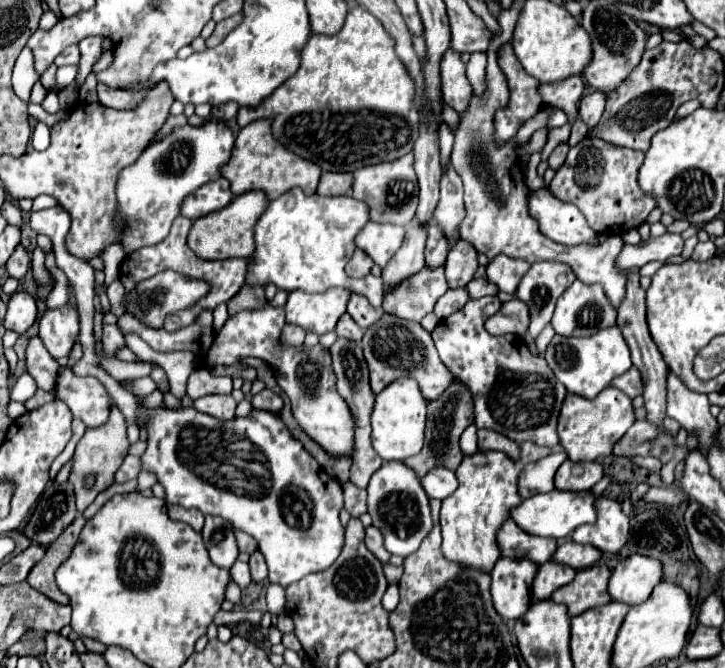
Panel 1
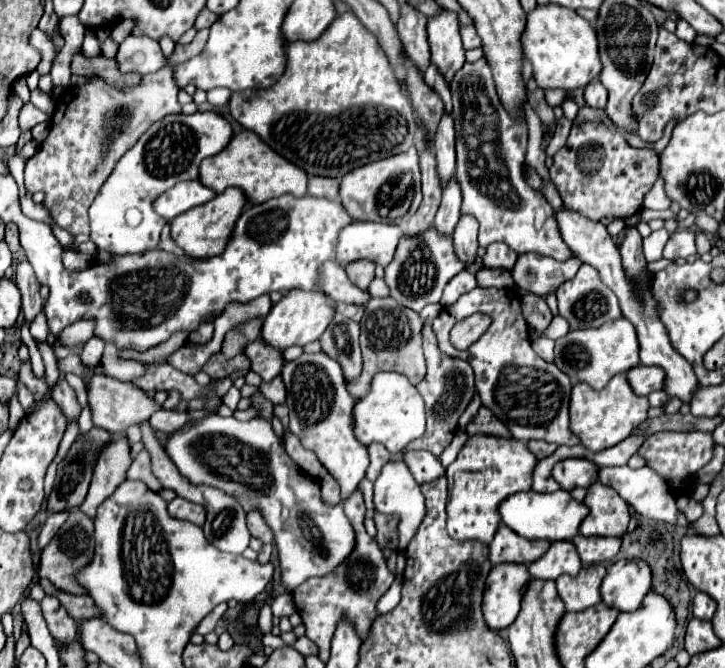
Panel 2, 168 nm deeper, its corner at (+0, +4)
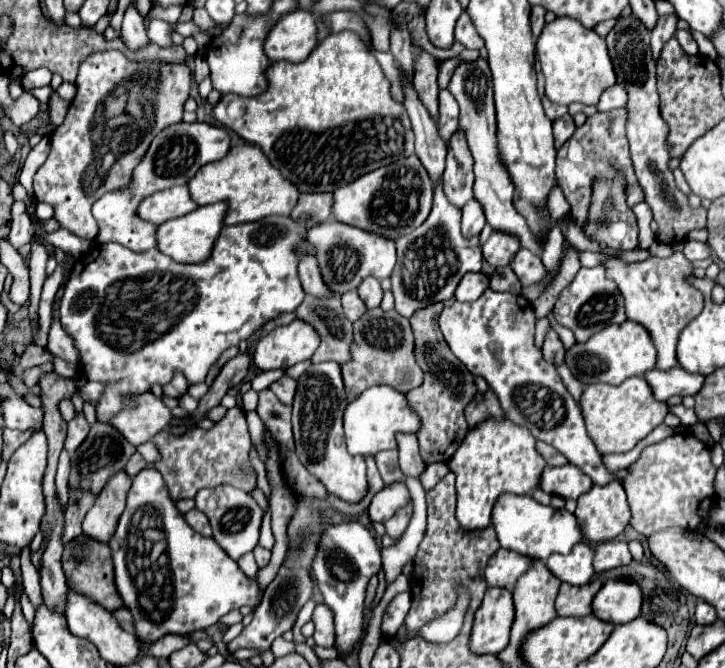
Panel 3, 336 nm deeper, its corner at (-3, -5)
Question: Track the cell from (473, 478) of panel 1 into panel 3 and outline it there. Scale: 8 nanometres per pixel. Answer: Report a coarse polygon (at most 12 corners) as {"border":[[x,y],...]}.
{"border":[[488,420],[448,462],[456,520],[484,530],[500,494],[530,494],[546,462],[526,428]]}

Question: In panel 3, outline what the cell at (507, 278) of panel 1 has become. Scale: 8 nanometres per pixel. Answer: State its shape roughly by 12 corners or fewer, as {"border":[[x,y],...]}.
{"border":[[492,232],[482,246],[494,268],[508,266],[520,250],[518,238]]}

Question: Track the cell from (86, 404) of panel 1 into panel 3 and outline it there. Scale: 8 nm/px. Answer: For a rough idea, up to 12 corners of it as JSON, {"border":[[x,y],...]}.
{"border":[[152,392],[138,394],[112,426],[138,446],[166,428],[170,410]]}

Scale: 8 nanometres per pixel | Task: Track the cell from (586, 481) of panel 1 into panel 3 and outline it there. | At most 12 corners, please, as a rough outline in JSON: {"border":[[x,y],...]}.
{"border":[[572,464],[546,466],[540,488],[578,500],[592,480]]}

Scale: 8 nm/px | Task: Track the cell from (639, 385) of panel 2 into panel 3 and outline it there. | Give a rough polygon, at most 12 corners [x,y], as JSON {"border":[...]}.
{"border":[[682,368],[650,370],[644,380],[658,402],[694,396],[704,376]]}

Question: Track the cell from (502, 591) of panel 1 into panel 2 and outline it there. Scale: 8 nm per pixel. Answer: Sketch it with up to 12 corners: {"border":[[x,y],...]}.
{"border":[[495,565],[483,591],[491,631],[515,621],[529,579],[525,565]]}

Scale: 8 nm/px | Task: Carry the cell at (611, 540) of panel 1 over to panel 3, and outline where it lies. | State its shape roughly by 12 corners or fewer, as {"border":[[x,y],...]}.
{"border":[[618,482],[592,486],[574,514],[592,544],[630,524]]}

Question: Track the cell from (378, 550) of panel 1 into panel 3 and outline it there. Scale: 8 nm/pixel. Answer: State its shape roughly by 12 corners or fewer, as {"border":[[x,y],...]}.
{"border":[[412,504],[398,510],[384,522],[386,534],[394,540],[406,530]]}

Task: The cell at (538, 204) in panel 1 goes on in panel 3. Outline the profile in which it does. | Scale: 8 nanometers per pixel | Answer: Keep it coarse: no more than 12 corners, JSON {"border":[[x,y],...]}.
{"border":[[676,252],[602,262],[670,370],[678,334],[704,308]]}

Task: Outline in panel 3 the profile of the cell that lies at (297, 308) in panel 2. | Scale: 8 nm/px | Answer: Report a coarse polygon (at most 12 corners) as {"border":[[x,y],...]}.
{"border":[[294,318],[260,338],[254,364],[262,370],[312,358],[320,336]]}

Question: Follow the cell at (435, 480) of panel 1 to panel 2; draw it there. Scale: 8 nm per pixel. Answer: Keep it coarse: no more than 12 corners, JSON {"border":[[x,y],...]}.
{"border":[[405,451],[401,459],[417,483],[433,481],[445,471],[425,451]]}

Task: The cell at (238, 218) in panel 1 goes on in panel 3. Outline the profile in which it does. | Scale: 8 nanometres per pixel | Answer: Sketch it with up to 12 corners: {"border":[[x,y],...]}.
{"border":[[228,202],[158,226],[158,250],[182,264],[206,262]]}

